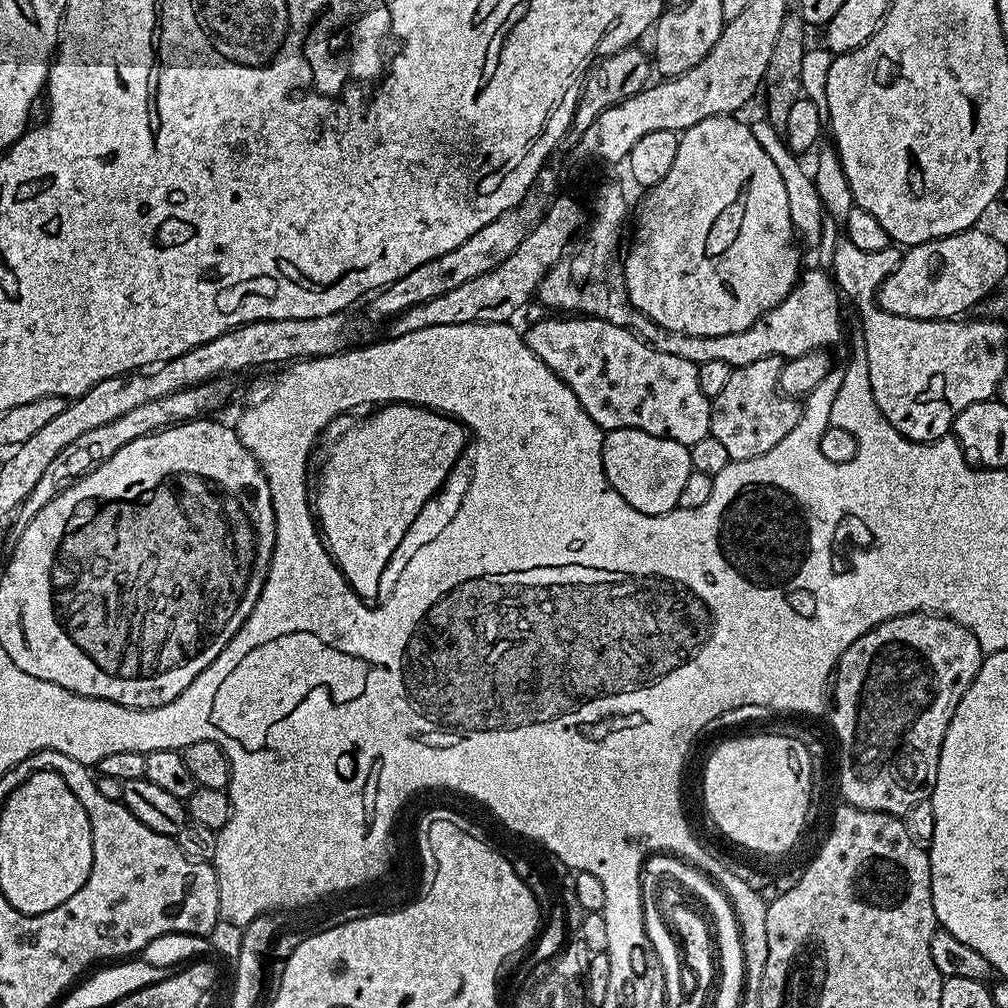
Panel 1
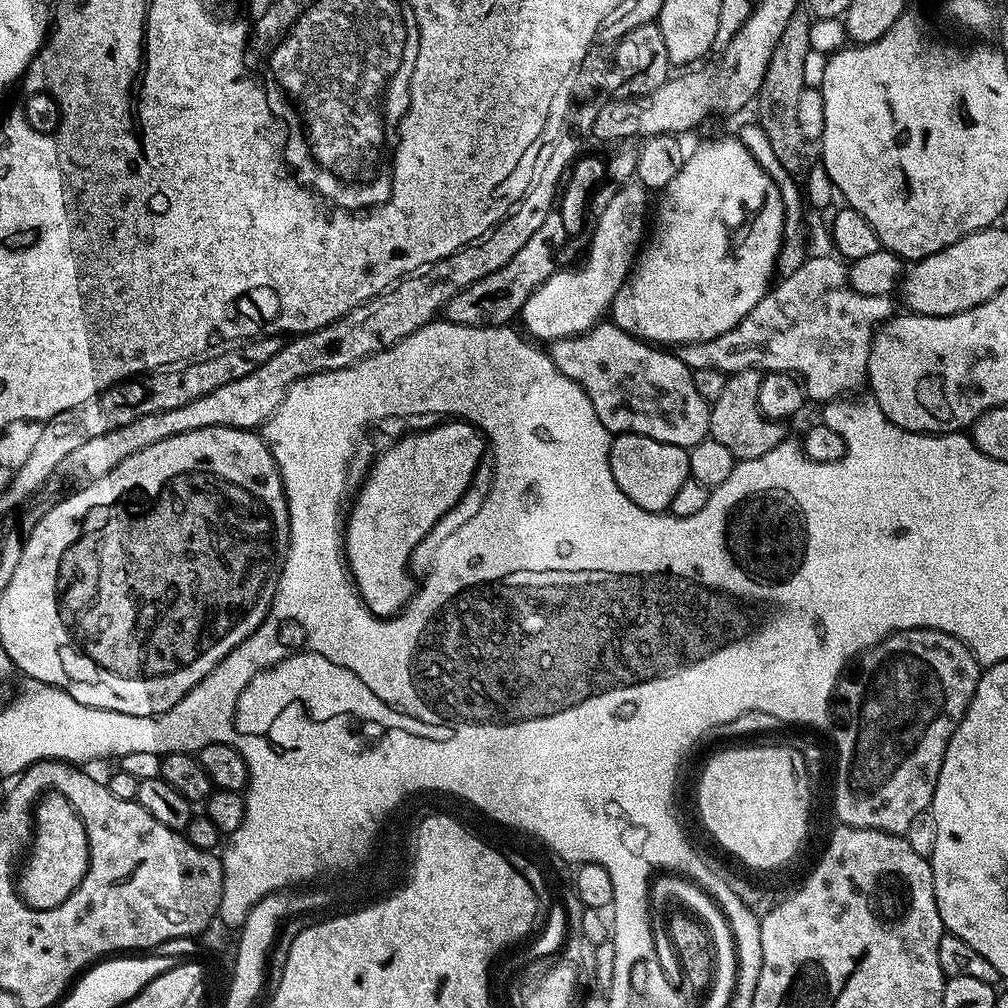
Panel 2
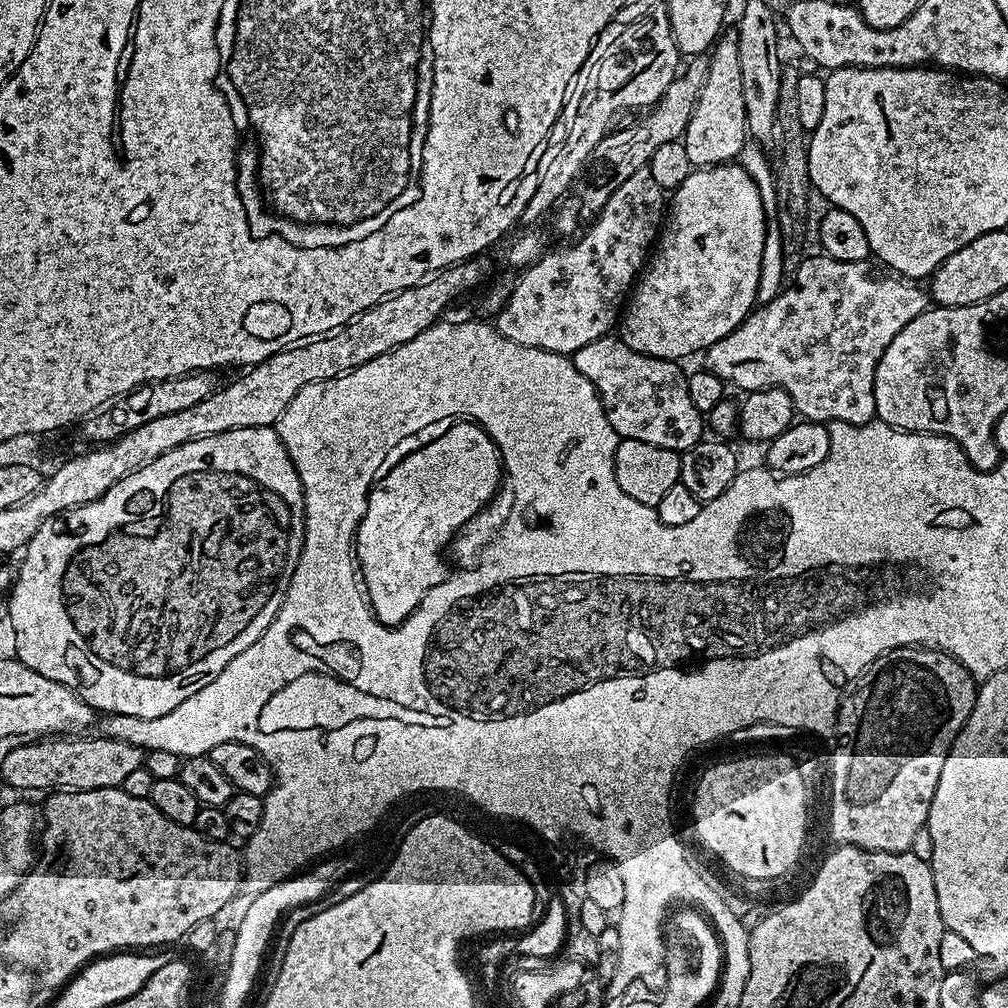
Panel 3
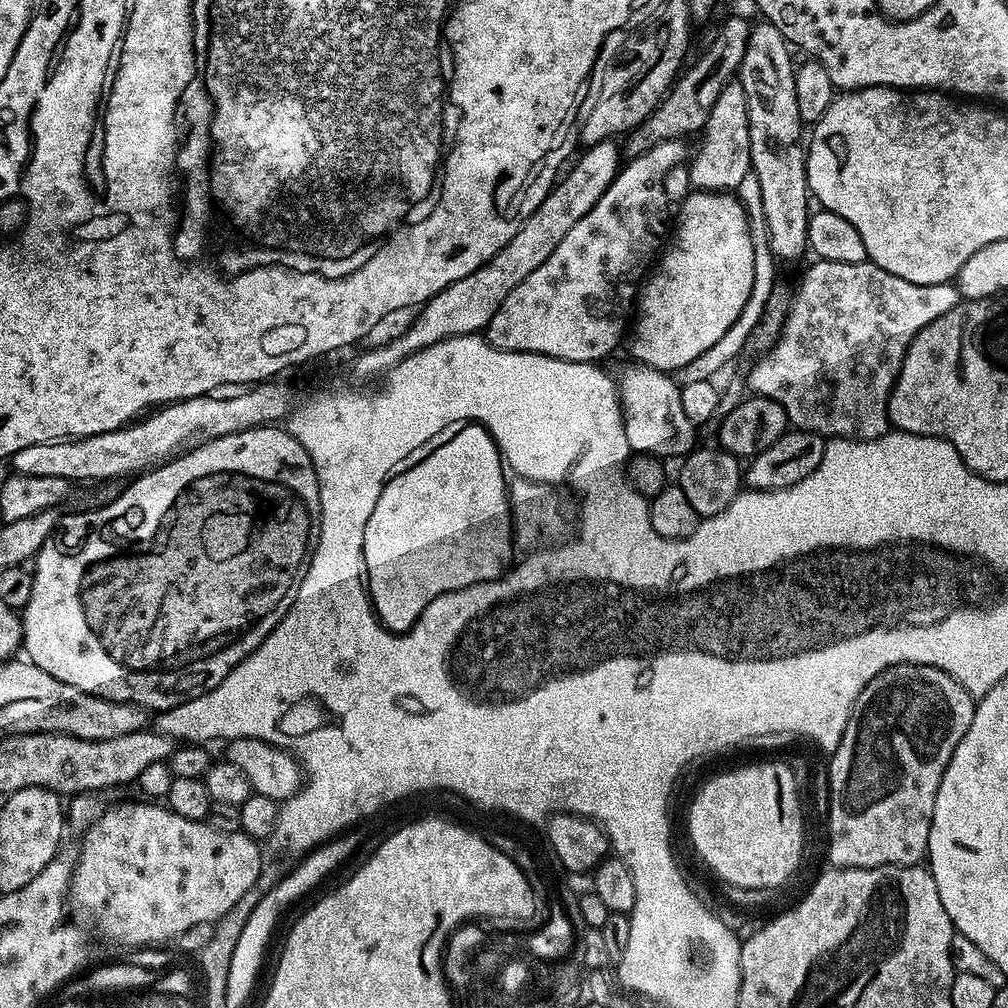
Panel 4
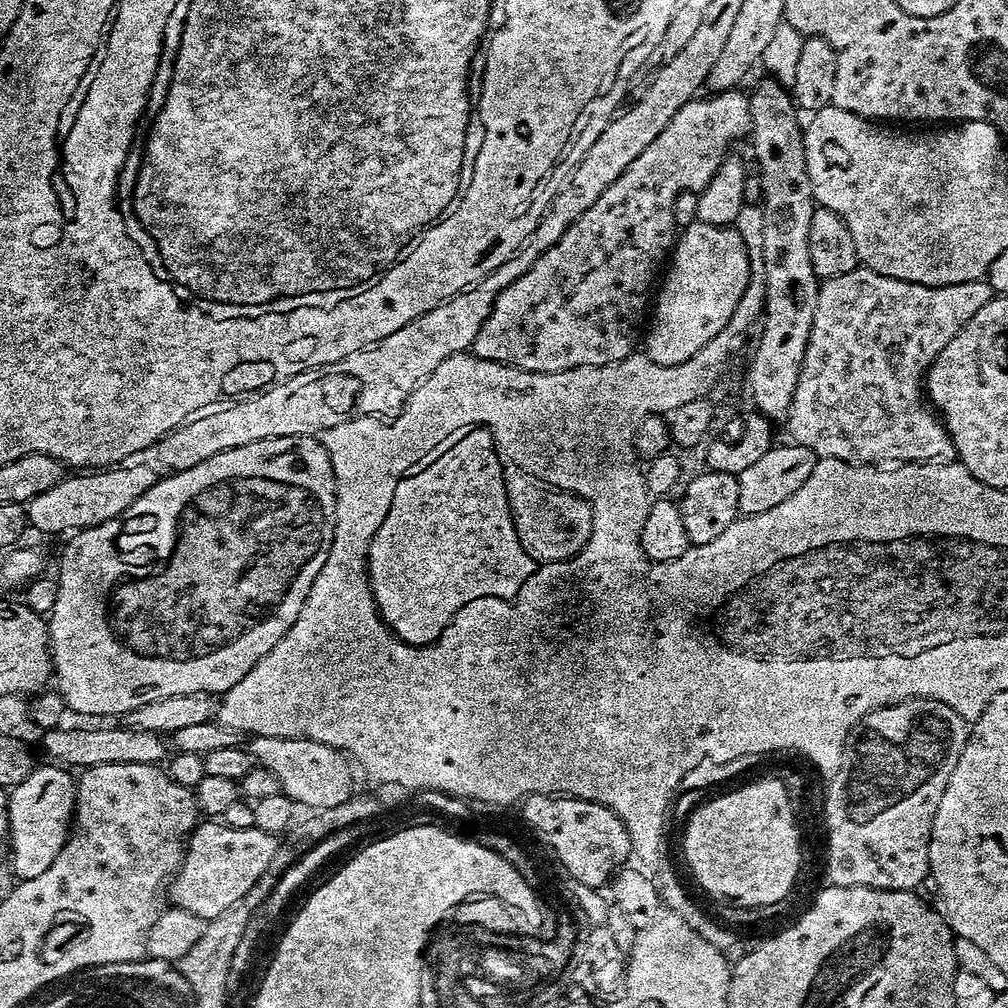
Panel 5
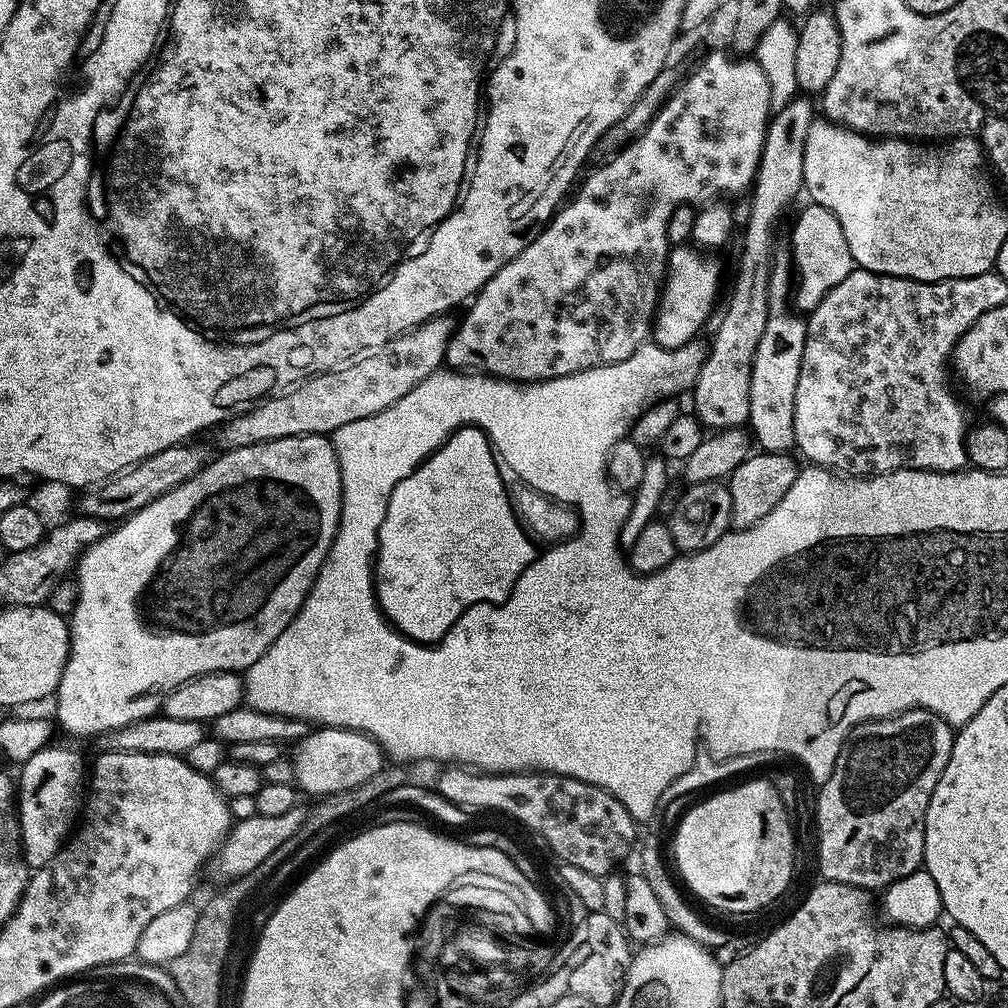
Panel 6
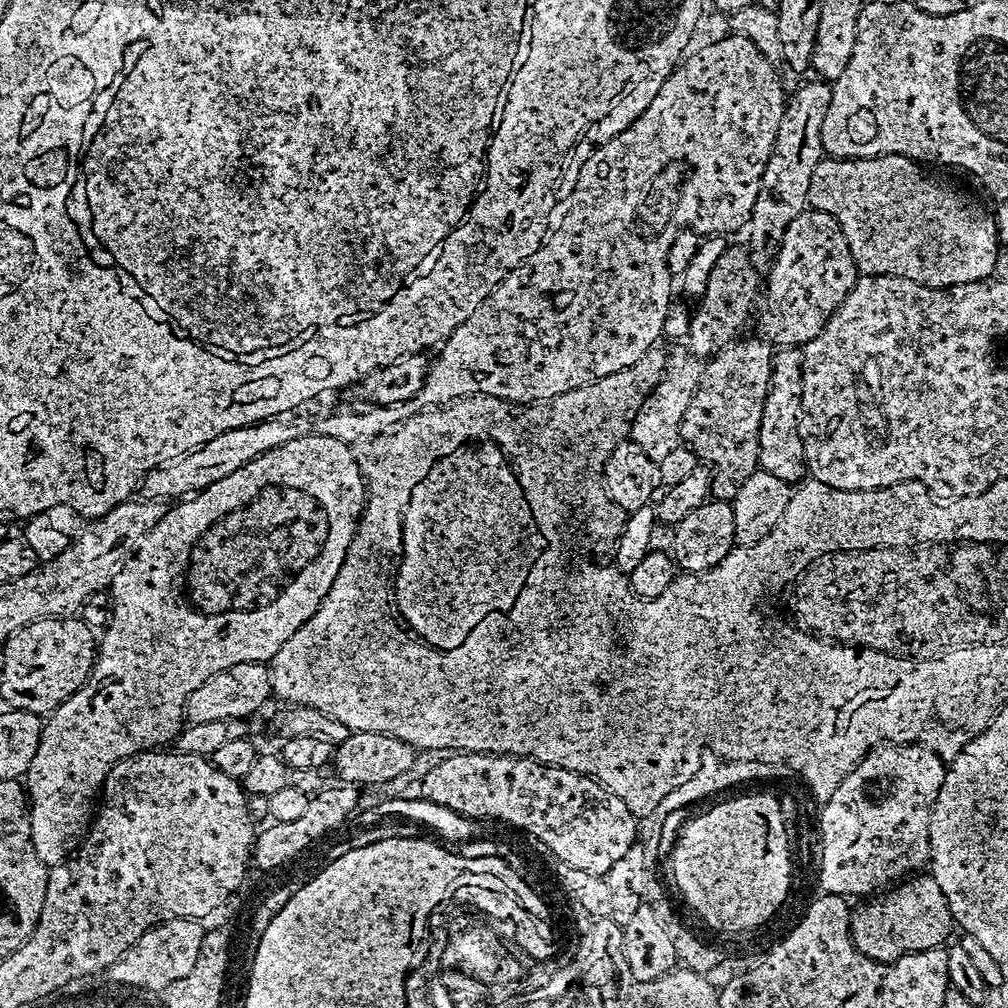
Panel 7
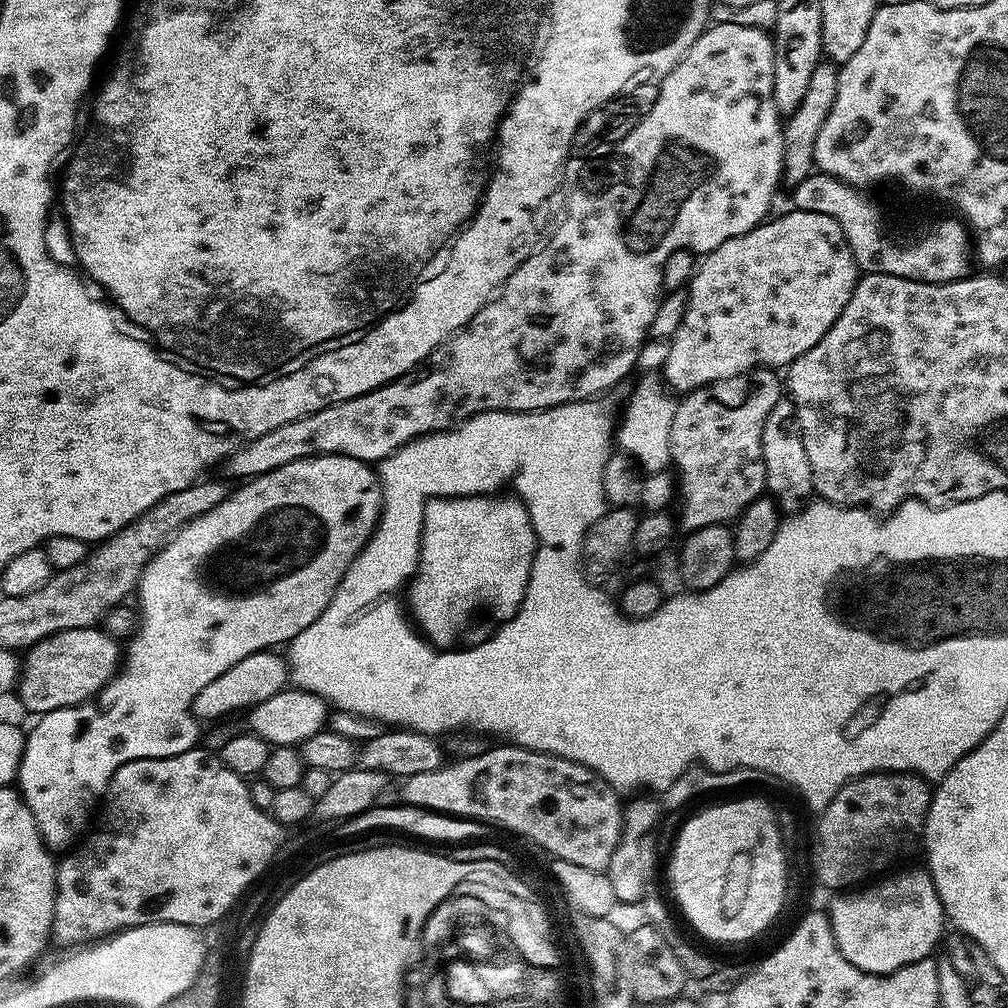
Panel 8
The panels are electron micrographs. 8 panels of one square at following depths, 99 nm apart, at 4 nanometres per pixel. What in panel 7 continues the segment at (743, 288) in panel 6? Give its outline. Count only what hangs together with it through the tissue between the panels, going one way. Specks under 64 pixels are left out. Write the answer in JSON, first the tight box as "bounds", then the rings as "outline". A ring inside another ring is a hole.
{"bounds":[680,78,832,502],"outline":[[[812,78],[809,84],[798,85],[787,97],[766,170],[762,170],[758,198],[754,198],[754,210],[746,225],[747,247],[753,261],[771,261],[790,222],[809,207],[810,178],[814,174],[814,166],[818,166],[818,162],[826,156],[822,146],[822,118],[826,118],[831,97],[832,84],[819,78]],[[764,338],[744,339],[737,339],[728,347],[721,348],[705,363],[704,373],[698,382],[698,390],[694,390],[694,398],[690,398],[690,406],[686,406],[686,414],[680,423],[681,441],[691,448],[697,461],[707,465],[712,473],[711,495],[717,500],[729,502],[738,494],[742,482],[746,482],[746,478],[750,478],[750,474],[757,471],[760,463],[758,434],[762,420],[762,406],[772,377],[773,345]]]}

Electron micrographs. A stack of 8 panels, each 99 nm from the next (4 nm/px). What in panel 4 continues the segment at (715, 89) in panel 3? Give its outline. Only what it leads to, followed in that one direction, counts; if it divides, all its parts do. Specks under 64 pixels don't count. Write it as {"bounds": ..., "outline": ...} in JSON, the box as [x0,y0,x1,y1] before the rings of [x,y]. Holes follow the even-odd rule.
{"bounds":[687,80,752,191],"outline":[[[731,80],[723,88],[722,94],[718,96],[718,101],[711,107],[711,112],[707,116],[700,134],[700,146],[697,152],[693,153],[687,165],[693,189],[699,191],[735,191],[741,184],[746,174],[751,171],[752,159],[750,158],[750,132],[749,132],[749,112],[746,110],[745,91],[738,80]]]}

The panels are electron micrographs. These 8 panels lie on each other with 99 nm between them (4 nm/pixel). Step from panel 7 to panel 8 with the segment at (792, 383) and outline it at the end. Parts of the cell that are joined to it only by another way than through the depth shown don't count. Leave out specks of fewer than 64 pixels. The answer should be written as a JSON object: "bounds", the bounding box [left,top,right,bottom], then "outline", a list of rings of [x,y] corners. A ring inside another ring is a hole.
{"bounds":[762,399,814,510],"outline":[[[780,399],[774,410],[770,410],[766,426],[762,426],[762,454],[766,484],[769,489],[773,488],[771,491],[775,499],[785,509],[786,507],[788,510],[799,509],[813,495],[814,485],[810,458],[806,458],[806,446],[802,442],[800,423],[796,421],[796,408],[792,405],[791,399]]]}

